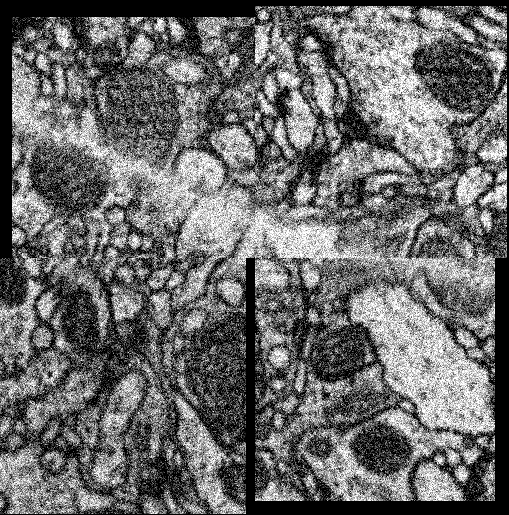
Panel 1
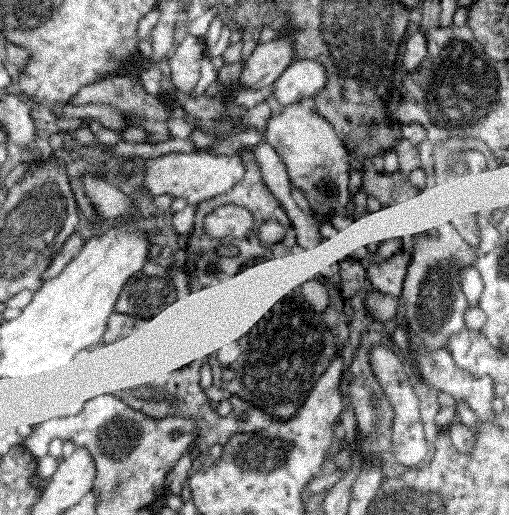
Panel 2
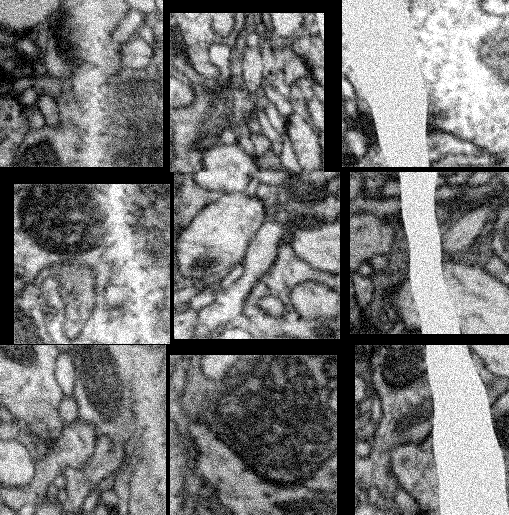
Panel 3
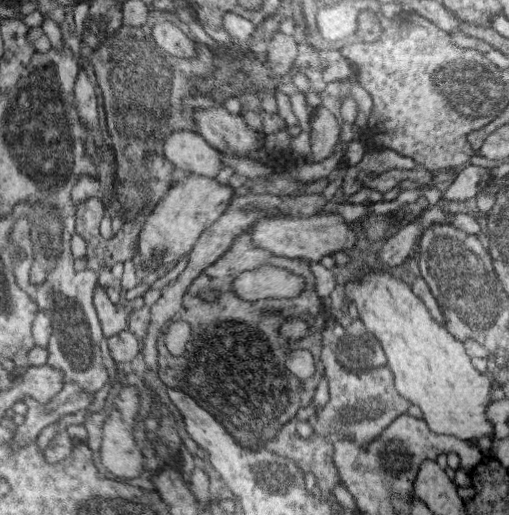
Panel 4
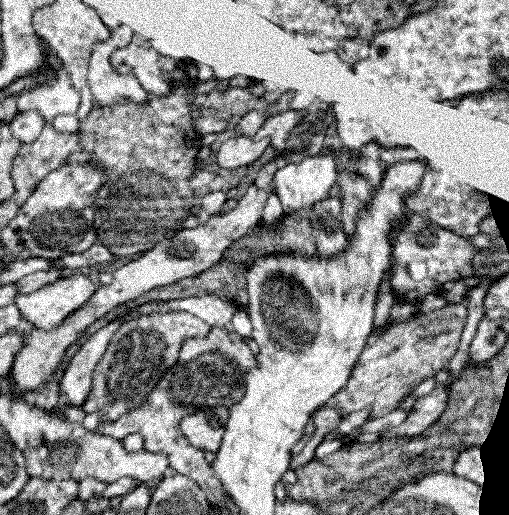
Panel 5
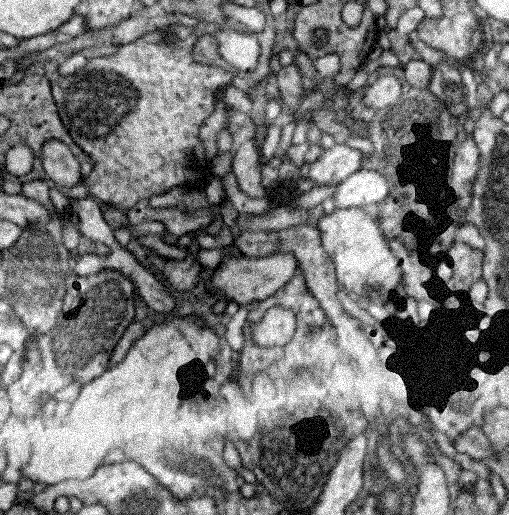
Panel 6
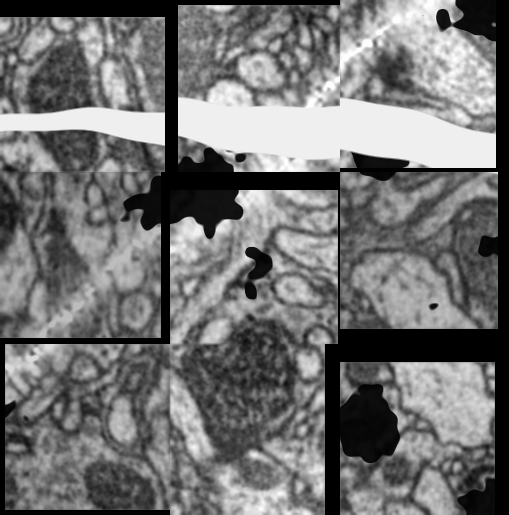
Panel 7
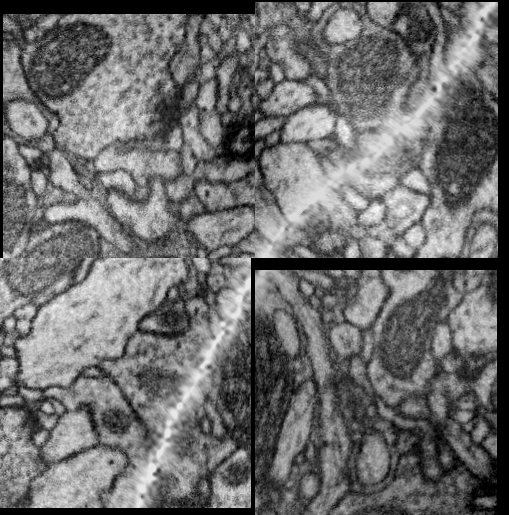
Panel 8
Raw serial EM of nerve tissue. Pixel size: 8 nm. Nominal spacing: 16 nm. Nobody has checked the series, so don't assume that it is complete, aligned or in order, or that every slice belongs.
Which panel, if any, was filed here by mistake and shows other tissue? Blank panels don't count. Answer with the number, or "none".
5

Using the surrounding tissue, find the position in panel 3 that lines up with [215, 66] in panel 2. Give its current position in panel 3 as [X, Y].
[280, 152]

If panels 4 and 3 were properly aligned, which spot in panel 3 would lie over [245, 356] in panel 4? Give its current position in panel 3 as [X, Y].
[293, 393]

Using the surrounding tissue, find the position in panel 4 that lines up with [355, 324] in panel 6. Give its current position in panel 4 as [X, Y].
[166, 290]

